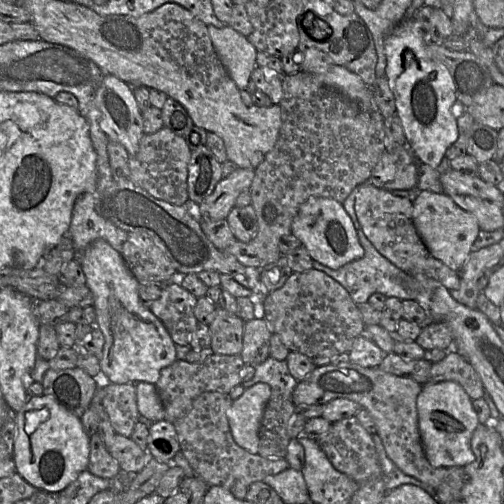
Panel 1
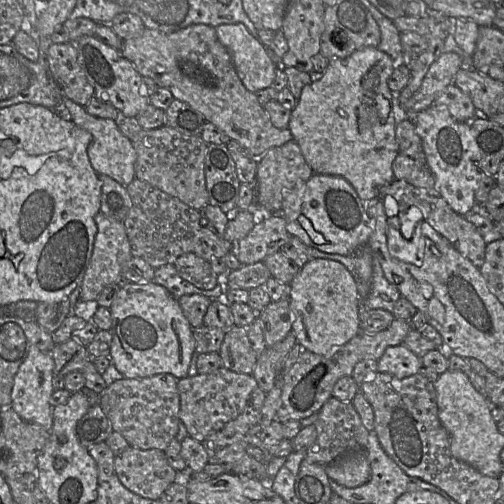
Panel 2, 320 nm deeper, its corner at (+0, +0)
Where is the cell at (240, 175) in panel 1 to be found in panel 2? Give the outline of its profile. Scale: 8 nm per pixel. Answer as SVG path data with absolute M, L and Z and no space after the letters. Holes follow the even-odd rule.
M291 140L282 146L269 149L258 158L256 175L256 202L260 207L271 213L281 213L283 199L289 191L306 182L315 172L306 162L299 145Z

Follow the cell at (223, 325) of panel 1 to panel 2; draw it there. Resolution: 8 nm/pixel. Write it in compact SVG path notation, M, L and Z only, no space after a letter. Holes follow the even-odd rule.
M234 325L226 331L218 353L226 369L241 374L253 374L257 356L246 327Z

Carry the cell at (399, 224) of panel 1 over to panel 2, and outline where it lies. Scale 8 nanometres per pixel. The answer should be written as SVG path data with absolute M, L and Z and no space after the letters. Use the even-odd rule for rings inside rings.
M397 179L386 186L386 195L392 196L399 204L399 209L401 209L400 221L406 220L406 217L403 216L404 208L417 207L421 211L424 221L431 224L436 232L445 237L463 257L470 260L478 268L482 266L487 243L475 225L466 220L464 216L456 213L443 197L432 196L424 189L419 189L404 180Z

